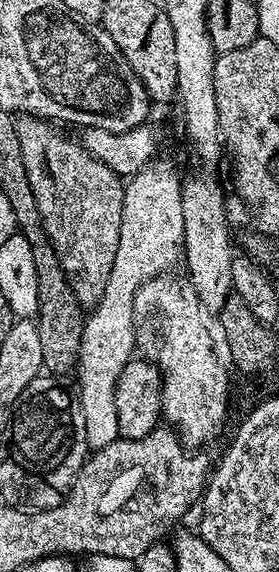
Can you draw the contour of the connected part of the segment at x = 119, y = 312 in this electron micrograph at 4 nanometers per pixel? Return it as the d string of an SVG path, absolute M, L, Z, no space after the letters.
M155 159L142 168L139 173L134 173L124 185L124 203L120 211L120 243L116 243L116 259L112 263L112 275L108 275L108 287L104 287L104 295L99 299L97 305L93 306L94 313L85 318L82 326L82 338L80 339L80 347L78 348L78 363L76 366L76 374L78 373L78 397L76 393L76 408L84 415L84 431L86 432L86 444L91 450L103 449L108 447L108 443L119 440L118 424L116 423L116 383L120 379L120 373L124 371L124 367L128 364L136 353L134 343L134 300L136 299L136 291L140 287L144 287L144 283L148 283L154 277L161 277L171 272L170 268L174 264L181 262L184 257L184 211L182 210L182 182L183 178L178 177L174 171L174 165L170 161L161 161Z

